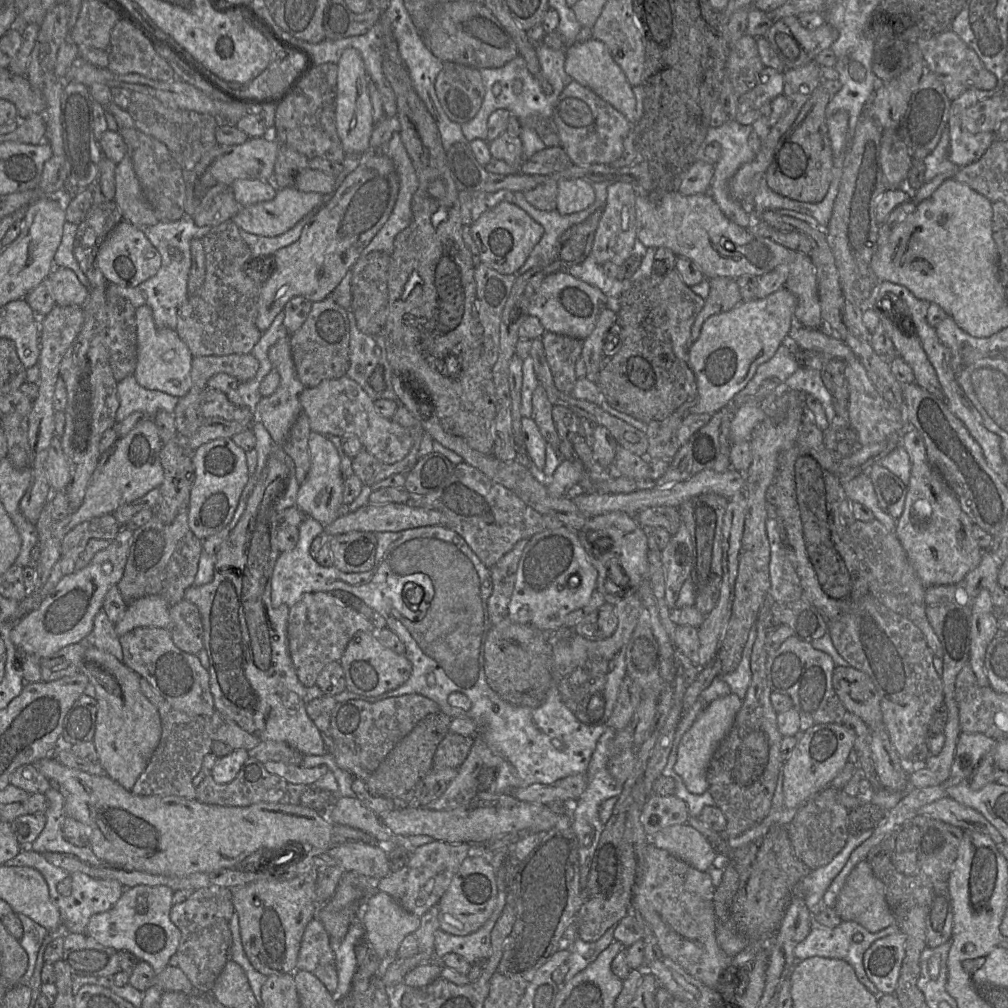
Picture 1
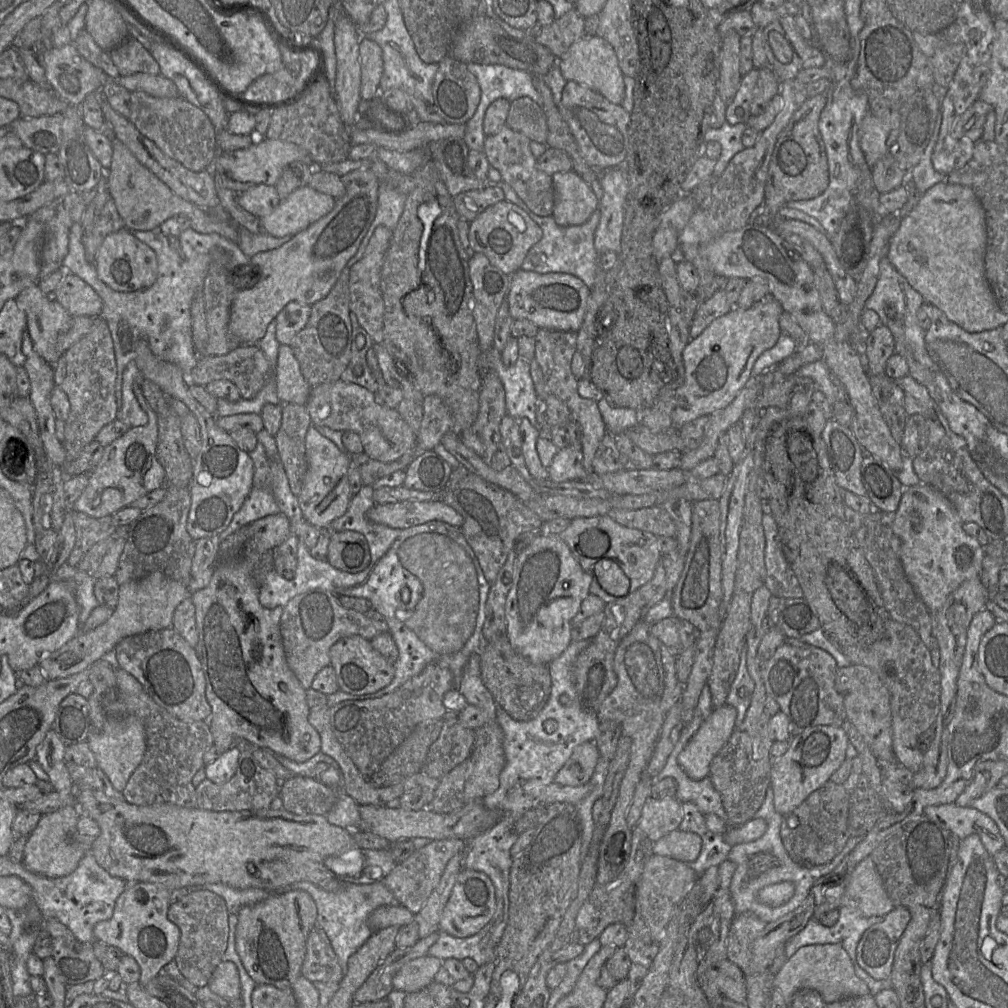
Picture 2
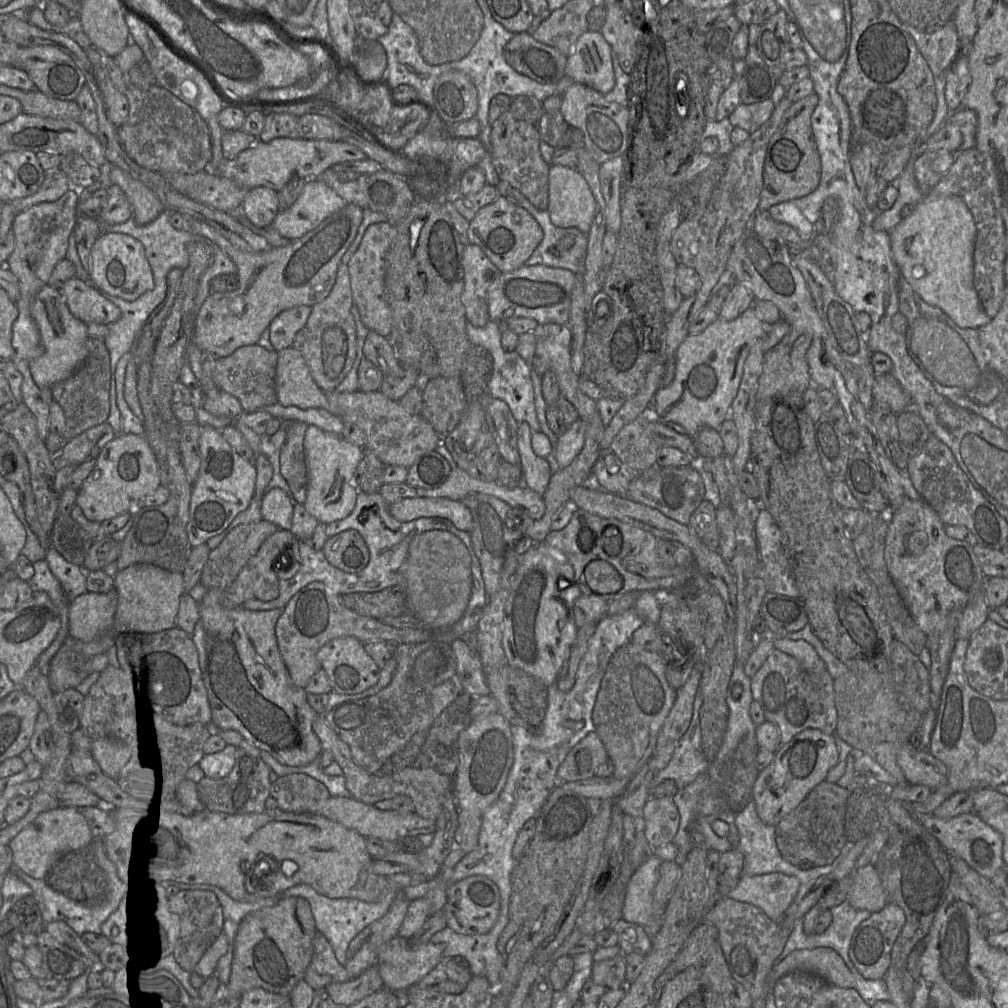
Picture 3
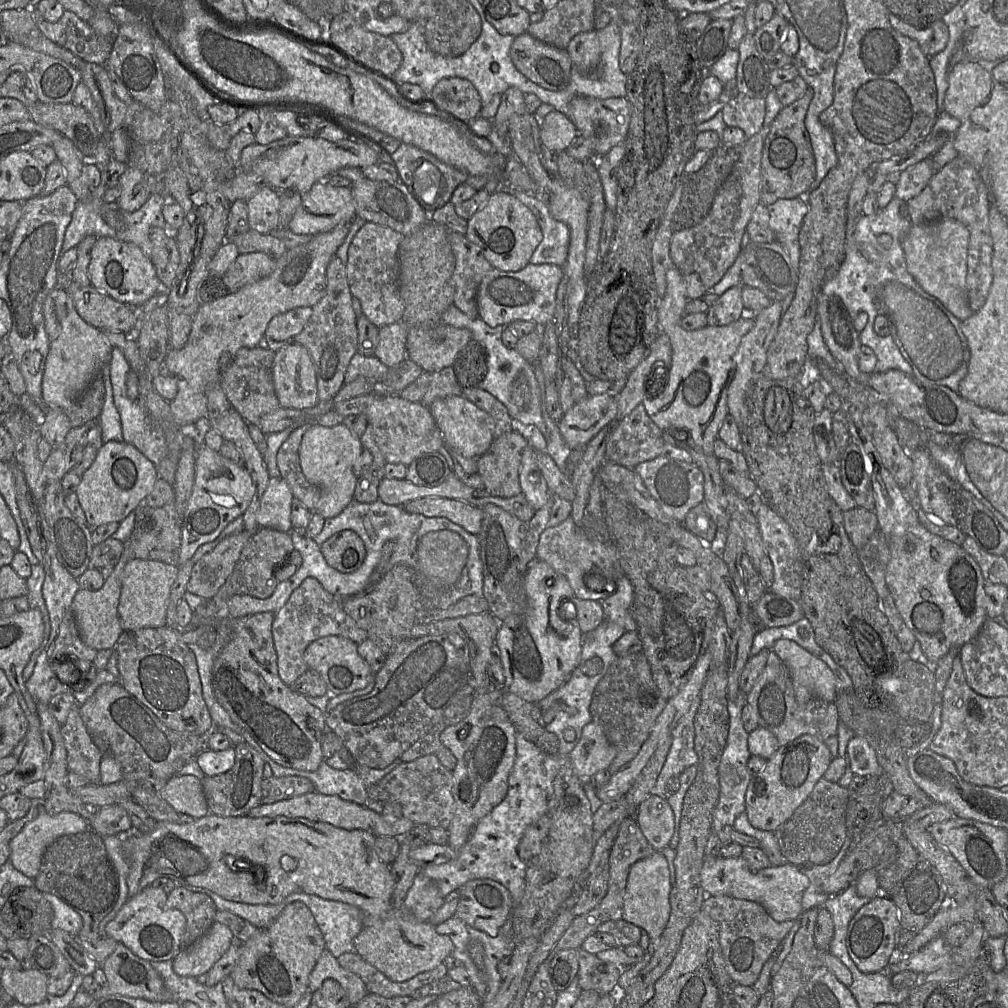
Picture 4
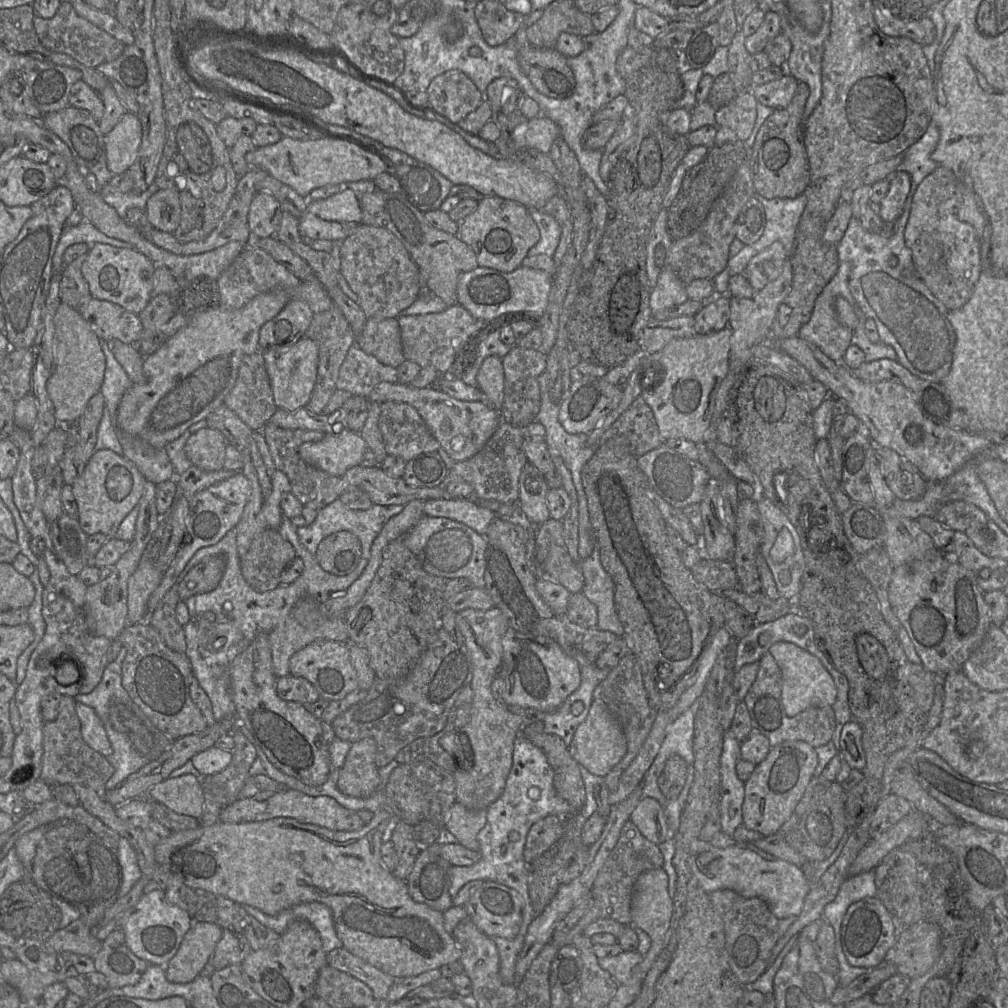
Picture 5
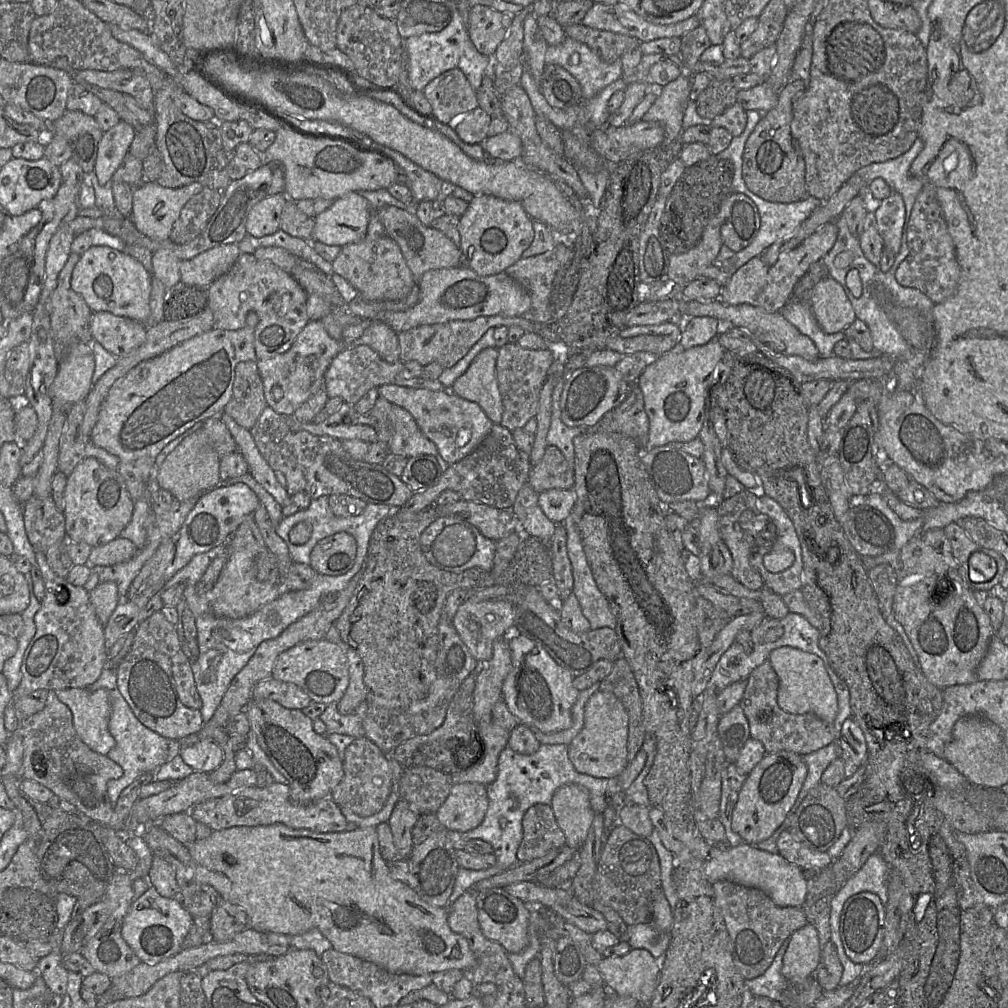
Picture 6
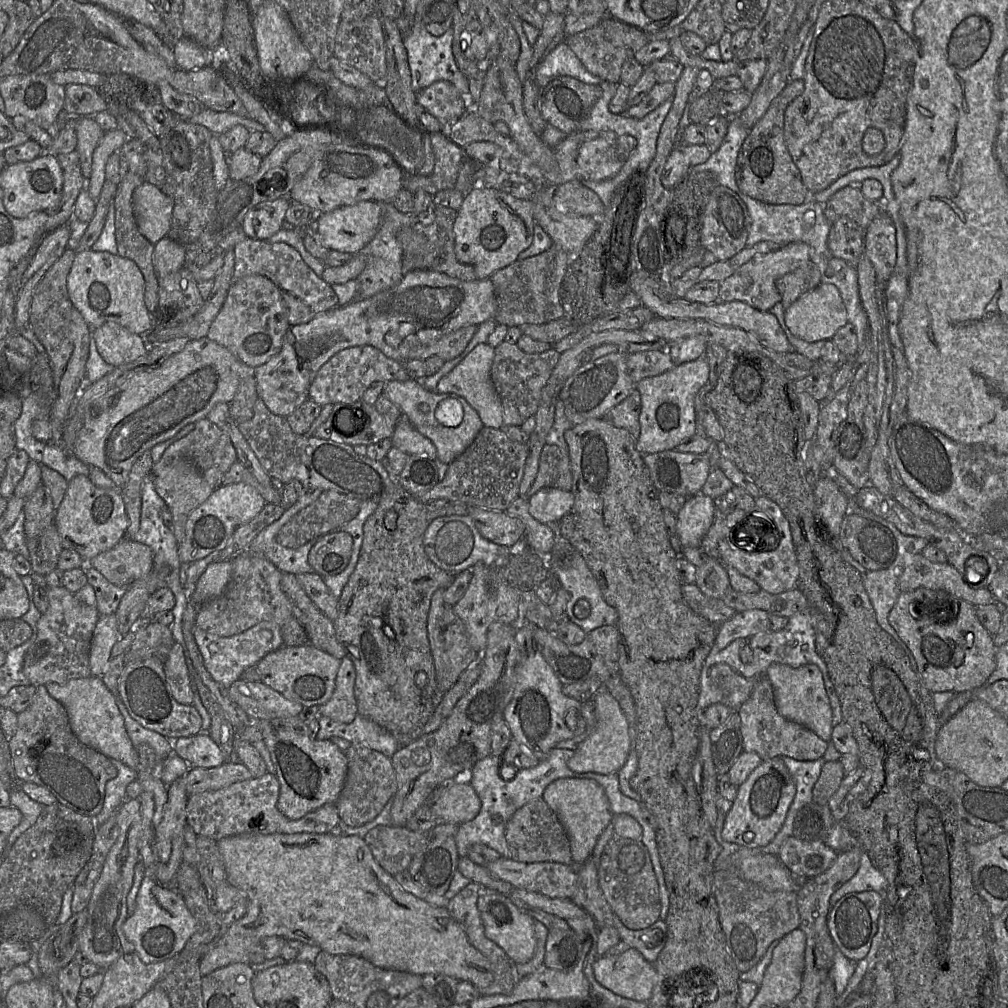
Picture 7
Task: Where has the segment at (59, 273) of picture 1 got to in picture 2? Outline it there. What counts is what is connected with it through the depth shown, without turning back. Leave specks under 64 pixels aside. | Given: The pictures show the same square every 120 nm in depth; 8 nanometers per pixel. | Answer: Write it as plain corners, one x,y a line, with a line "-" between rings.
67,272
58,285
56,300
71,316
100,316
103,301
94,289
78,276

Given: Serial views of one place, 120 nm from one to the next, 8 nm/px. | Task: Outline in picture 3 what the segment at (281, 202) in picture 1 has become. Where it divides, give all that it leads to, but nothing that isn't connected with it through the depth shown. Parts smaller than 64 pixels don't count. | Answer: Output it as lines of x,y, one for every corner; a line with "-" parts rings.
319,178
307,179
297,200
276,215
271,226
293,241
320,225
347,203

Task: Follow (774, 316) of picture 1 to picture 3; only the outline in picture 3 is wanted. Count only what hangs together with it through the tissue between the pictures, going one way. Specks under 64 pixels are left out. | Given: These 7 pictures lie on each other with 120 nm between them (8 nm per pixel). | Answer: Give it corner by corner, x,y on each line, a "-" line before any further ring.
751,307
733,320
717,319
702,332
688,334
676,352
673,381
659,388
654,395
651,416
690,437
696,436
704,426
718,430
730,416
751,346
767,333
768,327
756,317

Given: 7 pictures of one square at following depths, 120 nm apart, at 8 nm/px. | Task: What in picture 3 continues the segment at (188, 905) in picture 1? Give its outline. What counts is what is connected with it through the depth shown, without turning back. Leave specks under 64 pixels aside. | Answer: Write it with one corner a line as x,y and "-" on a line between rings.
181,890
168,897
168,906
169,911
178,918
180,923
175,957
183,969
192,973
205,951
223,932
225,919
222,906
217,896
206,890

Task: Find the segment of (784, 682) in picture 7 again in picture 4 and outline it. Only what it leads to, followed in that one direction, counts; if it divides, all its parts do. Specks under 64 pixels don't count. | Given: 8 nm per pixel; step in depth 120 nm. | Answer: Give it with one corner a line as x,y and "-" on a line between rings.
778,639
771,650
787,667
799,703
805,704
813,698
835,701
835,678
822,660
788,639

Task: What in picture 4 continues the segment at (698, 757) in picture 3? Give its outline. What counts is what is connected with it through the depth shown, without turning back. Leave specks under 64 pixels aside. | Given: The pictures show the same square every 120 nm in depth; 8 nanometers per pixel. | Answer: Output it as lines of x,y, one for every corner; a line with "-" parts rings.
698,696
688,712
672,729
672,744
650,795
667,799
665,790
667,780
679,777
685,769
697,763
698,757
694,749
694,717
699,705

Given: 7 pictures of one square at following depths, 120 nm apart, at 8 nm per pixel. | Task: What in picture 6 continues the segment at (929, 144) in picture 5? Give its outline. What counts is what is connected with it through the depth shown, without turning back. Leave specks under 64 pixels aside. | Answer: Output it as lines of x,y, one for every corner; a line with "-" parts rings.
918,137
902,155
885,162
873,163
862,167
854,175
860,177
866,183
875,178
883,179
892,191
902,196
905,211
911,212
923,182
910,173
910,166
923,147
923,141

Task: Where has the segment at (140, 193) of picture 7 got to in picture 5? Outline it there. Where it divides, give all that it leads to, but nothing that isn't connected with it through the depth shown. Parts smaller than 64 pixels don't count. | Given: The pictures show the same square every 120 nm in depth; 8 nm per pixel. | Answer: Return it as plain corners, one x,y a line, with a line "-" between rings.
168,189
158,190
148,199
145,213
148,221
156,230
173,233
181,217
178,193

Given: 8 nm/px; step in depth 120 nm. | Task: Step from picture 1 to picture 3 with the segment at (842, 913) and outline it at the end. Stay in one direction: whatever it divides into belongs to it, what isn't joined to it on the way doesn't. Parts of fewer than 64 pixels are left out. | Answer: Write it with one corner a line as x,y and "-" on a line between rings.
874,864
858,869
846,901
856,909
872,913
880,911
888,903

